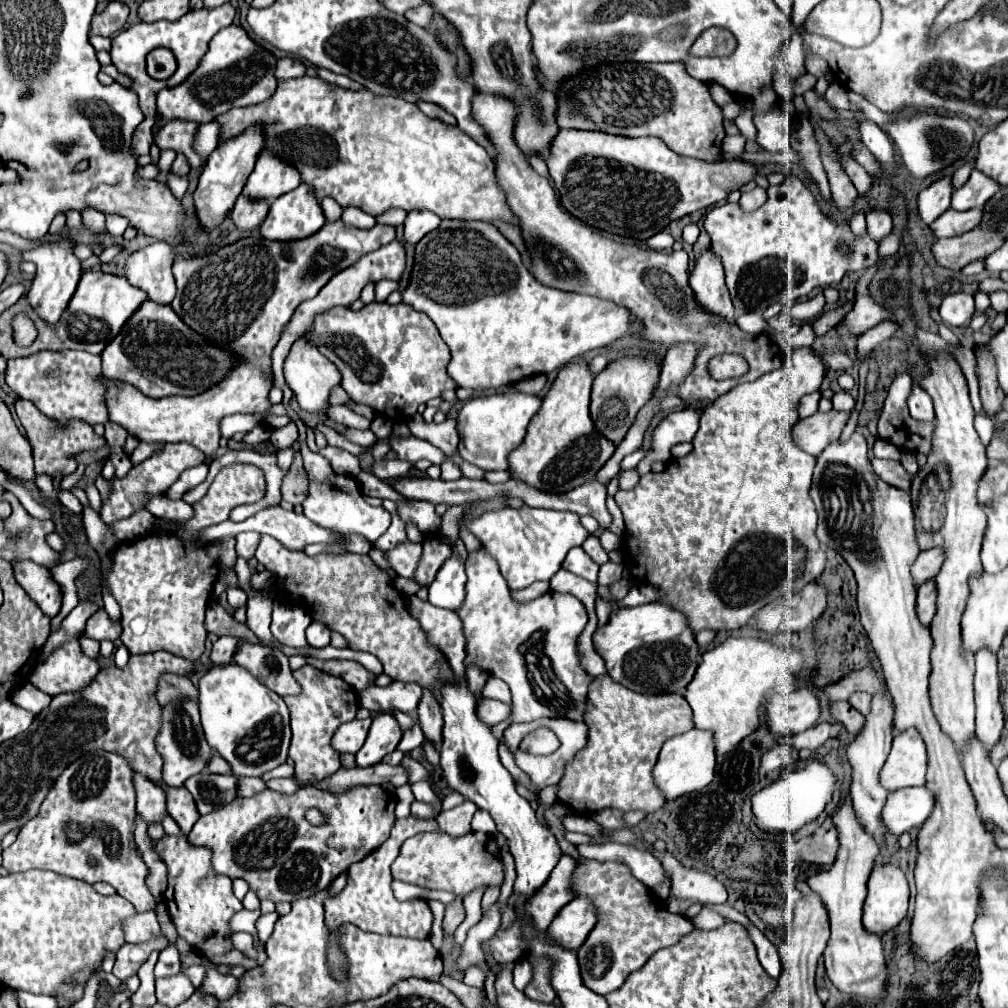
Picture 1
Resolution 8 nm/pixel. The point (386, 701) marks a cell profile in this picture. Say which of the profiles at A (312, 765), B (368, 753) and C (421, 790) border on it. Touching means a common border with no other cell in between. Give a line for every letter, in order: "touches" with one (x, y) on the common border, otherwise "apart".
A: touches (357, 699)
B: touches (383, 713)
C: apart

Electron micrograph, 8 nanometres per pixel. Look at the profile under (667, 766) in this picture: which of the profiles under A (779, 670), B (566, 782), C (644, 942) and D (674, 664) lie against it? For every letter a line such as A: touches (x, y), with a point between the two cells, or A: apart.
A: touches (711, 738)
B: touches (656, 762)
C: apart
D: apart

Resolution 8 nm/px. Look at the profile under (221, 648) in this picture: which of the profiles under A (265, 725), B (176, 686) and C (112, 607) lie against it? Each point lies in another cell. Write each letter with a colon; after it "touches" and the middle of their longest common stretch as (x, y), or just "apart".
A: touches (222, 666)
B: apart
C: apart

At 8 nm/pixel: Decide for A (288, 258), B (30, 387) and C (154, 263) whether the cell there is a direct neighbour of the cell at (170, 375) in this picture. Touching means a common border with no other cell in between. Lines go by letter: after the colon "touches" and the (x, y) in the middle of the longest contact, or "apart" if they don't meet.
A: touches (180, 394)
B: touches (100, 366)
C: touches (158, 303)

